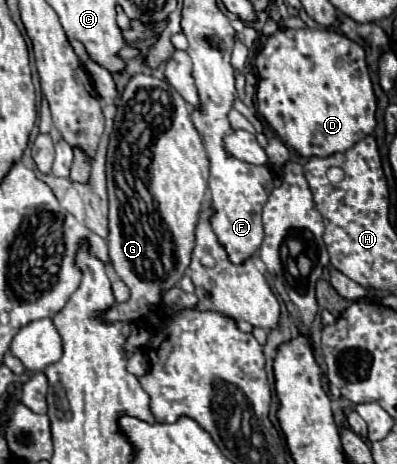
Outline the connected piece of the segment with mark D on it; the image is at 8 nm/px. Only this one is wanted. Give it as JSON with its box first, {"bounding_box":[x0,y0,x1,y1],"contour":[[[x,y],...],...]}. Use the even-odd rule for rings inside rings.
{"bounding_box":[256,29,376,157],"contour":[[[286,29],[268,37],[256,57],[258,113],[272,125],[276,135],[304,157],[328,157],[350,149],[376,127],[376,97],[370,83],[364,49],[336,31]]]}

